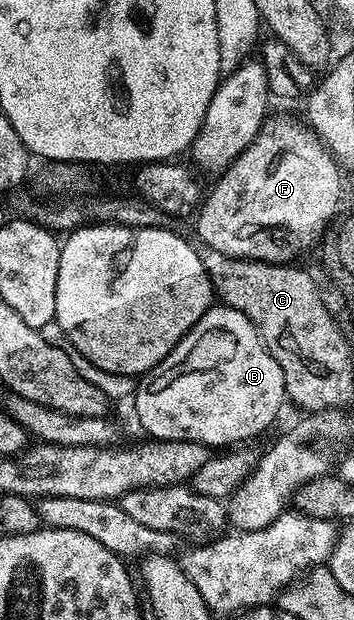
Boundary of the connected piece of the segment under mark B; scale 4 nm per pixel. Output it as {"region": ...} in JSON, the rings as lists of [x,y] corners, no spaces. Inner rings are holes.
{"region":[[[215,304],[161,364],[138,379],[133,403],[144,435],[152,439],[231,448],[257,437],[278,416],[286,398],[281,364],[273,360],[254,322],[232,306]]]}

